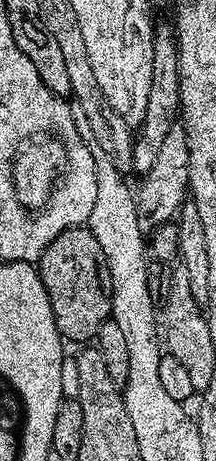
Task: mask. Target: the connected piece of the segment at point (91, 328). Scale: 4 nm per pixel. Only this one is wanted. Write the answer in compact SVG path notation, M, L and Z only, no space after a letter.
M90 228L66 229L45 251L37 262L39 278L49 295L53 307L53 319L57 323L59 336L71 341L87 343L95 332L111 316L111 286L101 281L101 262L103 252Z

